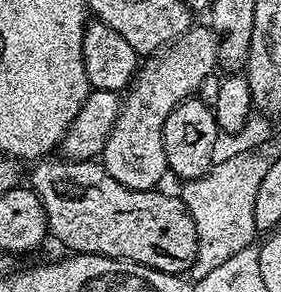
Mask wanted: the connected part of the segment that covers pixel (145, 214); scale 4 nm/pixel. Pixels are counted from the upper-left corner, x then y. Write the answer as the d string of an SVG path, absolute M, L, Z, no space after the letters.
M39 159L33 165L34 173L31 176L29 173L28 184L44 206L49 235L53 239L55 236L64 247L70 248L66 250L74 254L114 256L117 260L131 260L150 268L158 268L162 272L189 273L198 253L198 235L196 222L192 222L192 214L181 195L169 196L163 190L132 190L116 182L116 178L112 178L98 160L54 159Z

